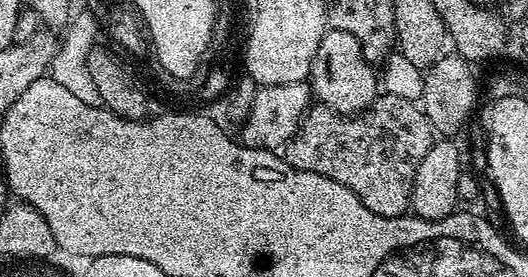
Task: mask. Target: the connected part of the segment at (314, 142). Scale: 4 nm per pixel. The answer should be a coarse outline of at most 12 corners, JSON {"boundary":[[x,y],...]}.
{"boundary":[[381,93],[359,115],[310,106],[285,144],[297,171],[371,213],[410,210],[434,142],[417,103]]}

